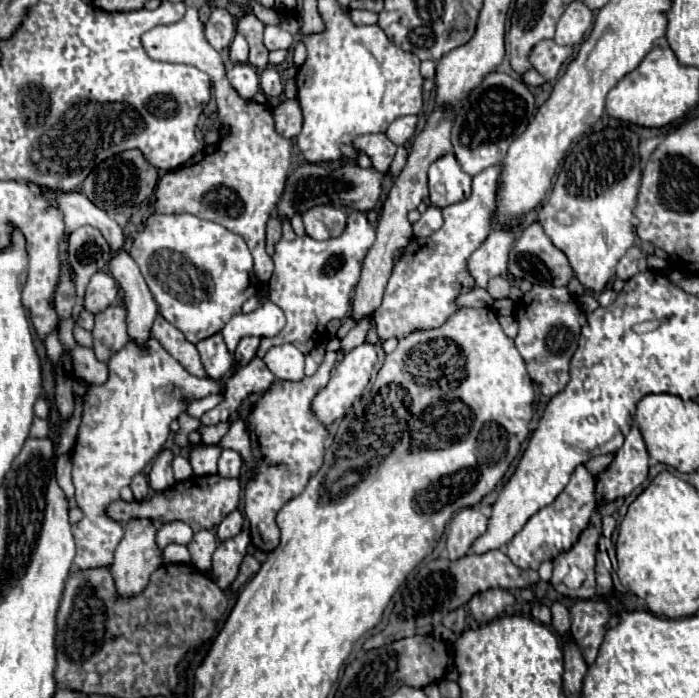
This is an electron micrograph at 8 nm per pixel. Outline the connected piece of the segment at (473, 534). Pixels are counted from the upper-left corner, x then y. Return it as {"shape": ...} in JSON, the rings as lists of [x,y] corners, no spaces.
{"shape":[[[478,508],[460,510],[448,526],[448,536],[446,536],[448,558],[458,560],[466,556],[472,542],[486,532],[486,524],[488,518]]]}

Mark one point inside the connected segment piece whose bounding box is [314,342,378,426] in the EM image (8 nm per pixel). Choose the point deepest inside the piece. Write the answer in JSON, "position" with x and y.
{"position":[352,375]}

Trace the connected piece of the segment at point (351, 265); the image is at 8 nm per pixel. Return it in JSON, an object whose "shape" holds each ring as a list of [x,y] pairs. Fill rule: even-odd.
{"shape":[[[352,212],[348,216],[346,230],[338,238],[328,238],[328,240],[322,240],[322,242],[312,240],[310,236],[298,236],[292,230],[290,220],[282,220],[282,238],[276,244],[276,252],[272,256],[276,268],[274,268],[274,274],[268,282],[270,300],[286,316],[286,326],[278,334],[278,344],[290,342],[298,350],[302,350],[302,354],[308,354],[326,336],[326,324],[330,320],[348,316],[348,312],[350,312],[350,292],[354,292],[354,288],[360,280],[360,266],[362,266],[362,260],[364,260],[364,256],[366,256],[366,252],[372,244],[374,244],[374,226],[368,222],[364,212]]]}

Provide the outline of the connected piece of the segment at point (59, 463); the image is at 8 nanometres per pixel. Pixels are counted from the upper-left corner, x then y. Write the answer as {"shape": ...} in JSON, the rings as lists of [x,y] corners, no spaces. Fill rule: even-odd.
{"shape":[[[62,454],[56,460],[56,478],[60,488],[64,490],[64,494],[68,498],[72,498],[72,478],[70,478],[70,470],[72,470],[72,456],[70,454]]]}

